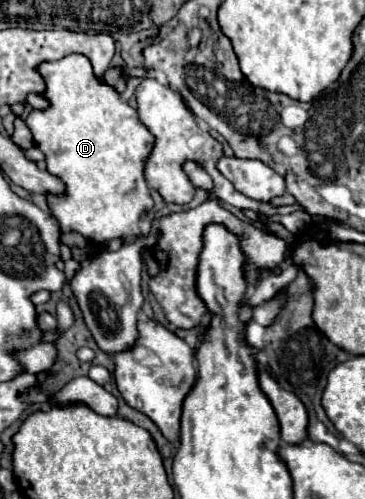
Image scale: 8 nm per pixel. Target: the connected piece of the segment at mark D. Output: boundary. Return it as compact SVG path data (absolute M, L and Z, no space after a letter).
M69 55L67 59L55 63L43 63L39 73L47 83L45 95L51 105L45 111L31 111L25 123L33 133L35 145L45 155L47 171L65 183L65 191L61 195L45 195L51 215L57 219L63 233L77 231L93 245L105 245L111 239L127 241L129 237L137 237L139 219L153 207L143 169L153 151L155 137L139 121L137 111L119 99L119 93L113 87L105 85L101 79L95 79L87 57Z

